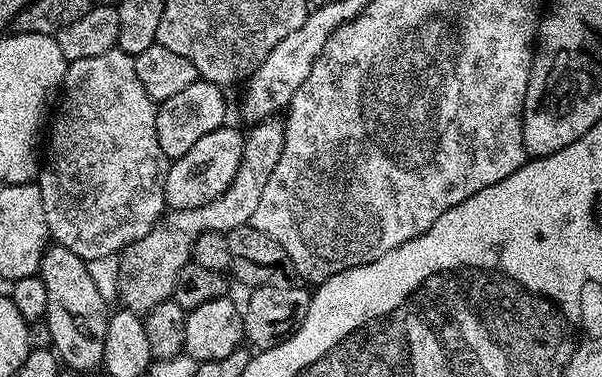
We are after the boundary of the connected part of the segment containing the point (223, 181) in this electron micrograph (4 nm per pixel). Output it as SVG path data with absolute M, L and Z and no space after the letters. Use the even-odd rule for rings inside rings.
M224 125L218 127L213 133L205 133L189 153L185 153L180 159L174 160L168 166L165 177L165 197L167 207L172 211L184 211L185 209L197 209L201 205L209 205L229 185L233 185L233 179L237 177L237 169L241 165L243 156L243 141L245 135L235 127Z

